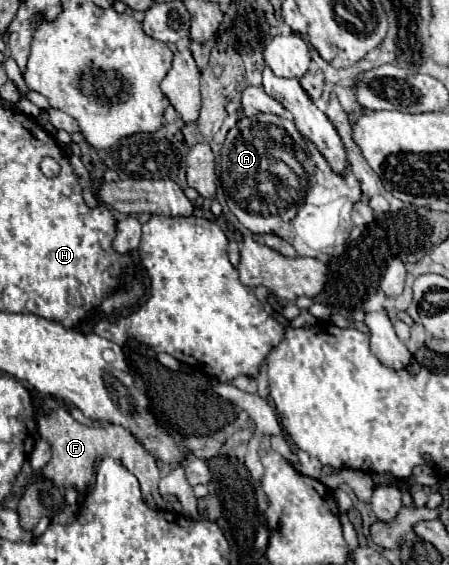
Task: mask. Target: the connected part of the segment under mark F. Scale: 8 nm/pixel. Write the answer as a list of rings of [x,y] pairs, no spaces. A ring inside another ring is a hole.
[[[59,406],[57,410],[51,410],[47,416],[37,418],[37,430],[39,430],[39,436],[51,446],[51,460],[45,464],[41,472],[55,486],[73,486],[81,492],[91,482],[93,466],[99,458],[107,458],[107,456],[121,458],[121,464],[139,480],[147,506],[155,510],[165,508],[165,502],[157,490],[159,478],[161,478],[157,462],[153,462],[153,458],[145,454],[145,448],[141,446],[141,442],[137,442],[137,438],[133,438],[133,434],[129,434],[129,430],[125,430],[123,426],[117,426],[117,424],[83,426],[69,414],[65,406]]]

